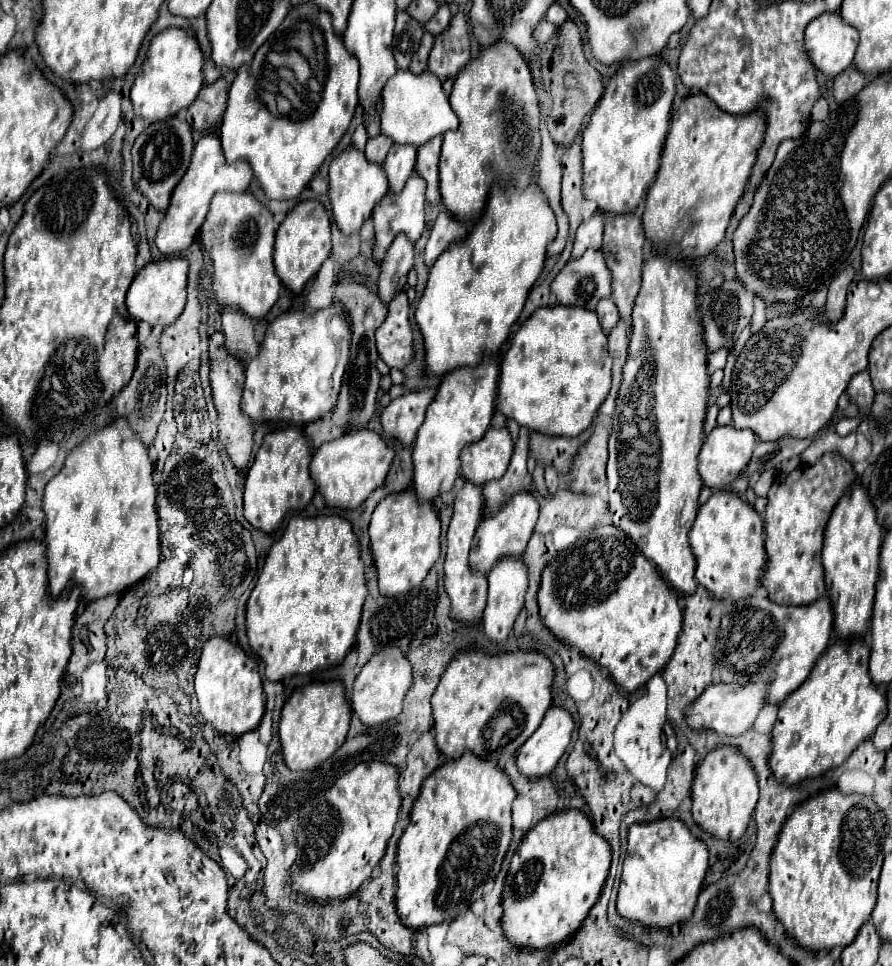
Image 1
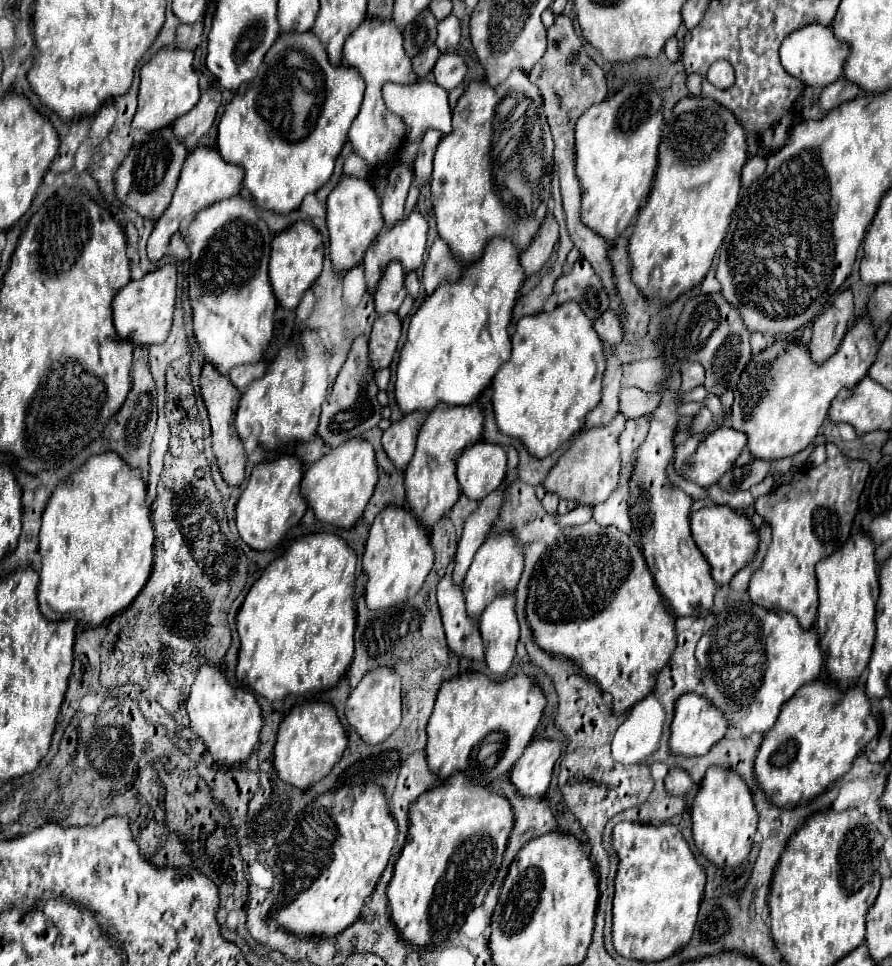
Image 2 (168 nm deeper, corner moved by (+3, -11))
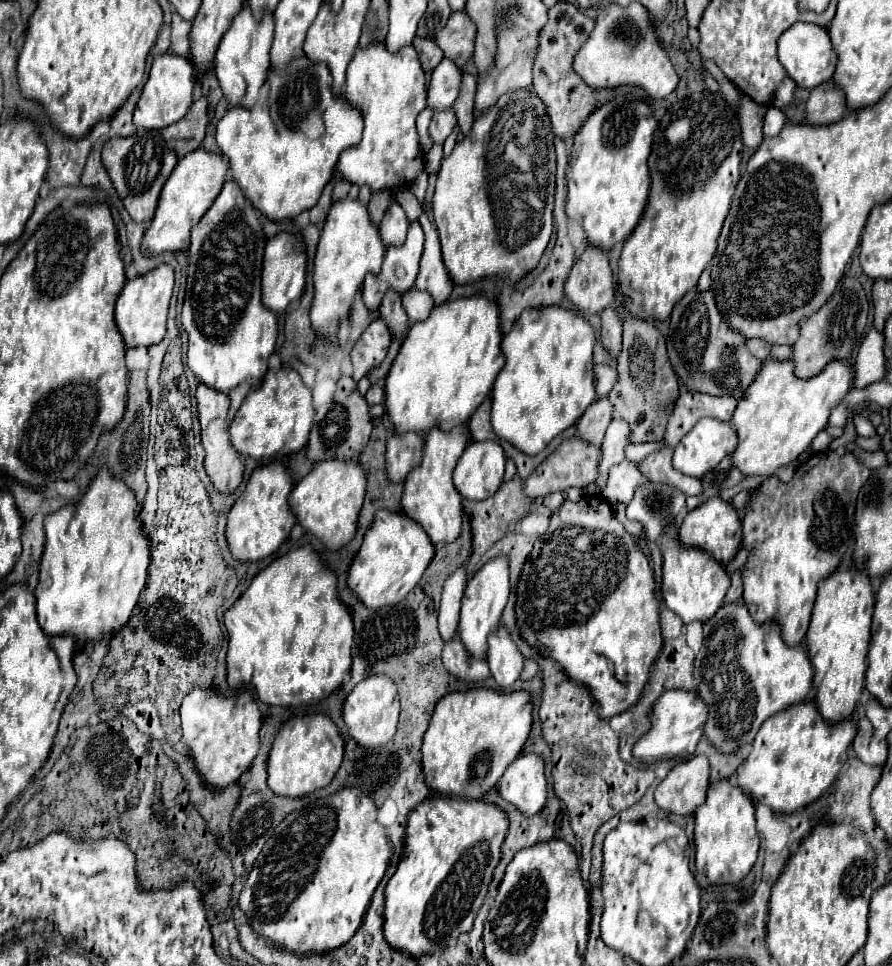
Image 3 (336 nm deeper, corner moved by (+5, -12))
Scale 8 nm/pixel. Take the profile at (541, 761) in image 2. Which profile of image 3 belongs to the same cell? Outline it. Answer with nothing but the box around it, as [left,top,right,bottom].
[499,753,547,817]

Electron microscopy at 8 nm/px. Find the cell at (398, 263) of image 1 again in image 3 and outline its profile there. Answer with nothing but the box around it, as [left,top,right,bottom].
[379,291,409,339]

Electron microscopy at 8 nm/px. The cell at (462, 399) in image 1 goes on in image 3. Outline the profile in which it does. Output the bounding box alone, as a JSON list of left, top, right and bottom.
[401,425,467,543]

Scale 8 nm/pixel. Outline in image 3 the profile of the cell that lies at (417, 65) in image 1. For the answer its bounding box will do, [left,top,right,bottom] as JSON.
[413,37,443,71]

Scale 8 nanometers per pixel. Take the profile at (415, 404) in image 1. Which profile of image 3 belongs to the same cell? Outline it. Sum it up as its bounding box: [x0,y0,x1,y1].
[387,433,425,483]

